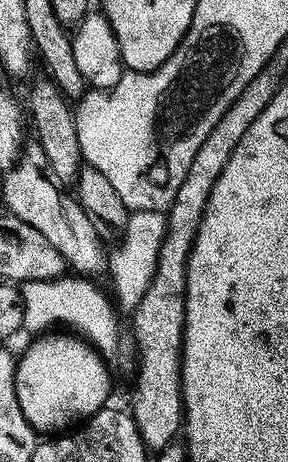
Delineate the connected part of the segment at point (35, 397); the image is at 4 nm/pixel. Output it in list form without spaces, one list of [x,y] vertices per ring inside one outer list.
[[[48,331],[37,336],[36,341],[16,362],[16,394],[22,407],[22,415],[40,435],[56,435],[77,423],[83,422],[99,409],[109,404],[108,392],[112,389],[112,377],[104,366],[105,358],[83,336],[68,331]]]

